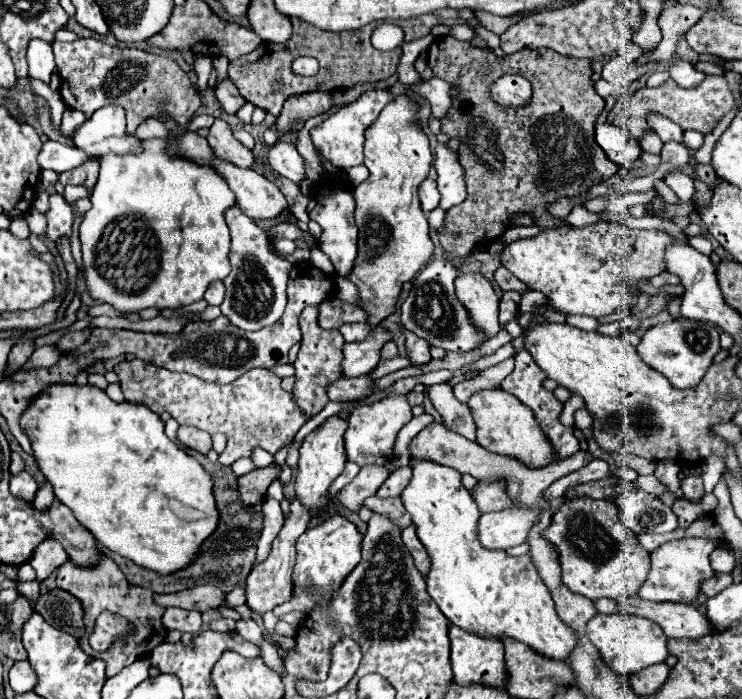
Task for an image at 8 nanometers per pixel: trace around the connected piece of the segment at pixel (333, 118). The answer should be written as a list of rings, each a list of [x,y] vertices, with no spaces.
[[[367,90],[355,102],[337,110],[335,114],[331,114],[323,124],[313,126],[311,140],[313,140],[315,148],[319,148],[323,152],[323,156],[341,170],[363,164],[363,142],[365,142],[363,134],[365,134],[367,126],[379,116],[381,108],[391,100],[391,96],[393,96],[391,90]]]

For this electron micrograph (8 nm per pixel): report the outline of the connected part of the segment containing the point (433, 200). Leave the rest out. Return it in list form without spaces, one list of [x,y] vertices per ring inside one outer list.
[[[427,178],[427,180],[421,182],[421,186],[419,186],[419,200],[421,200],[421,206],[423,206],[425,214],[429,214],[431,210],[435,210],[439,206],[439,192],[437,192],[435,180]]]

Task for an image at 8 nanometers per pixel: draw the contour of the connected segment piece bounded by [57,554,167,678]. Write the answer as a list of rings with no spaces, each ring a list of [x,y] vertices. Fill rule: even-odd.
[[[99,554],[97,562],[95,564],[89,564],[89,566],[79,566],[75,564],[71,558],[61,564],[57,568],[57,586],[71,592],[75,598],[81,600],[83,604],[83,610],[85,610],[85,634],[83,638],[79,640],[81,648],[85,650],[85,653],[89,656],[102,659],[106,661],[106,678],[111,678],[115,674],[119,674],[125,666],[133,664],[137,658],[145,658],[151,654],[151,650],[155,646],[159,646],[165,636],[167,636],[167,630],[163,628],[161,624],[161,616],[165,612],[165,608],[161,608],[159,604],[155,604],[153,600],[153,592],[147,590],[147,588],[141,588],[141,586],[133,586],[125,580],[121,568],[105,554]],[[101,612],[113,612],[117,616],[123,616],[131,622],[131,630],[123,636],[123,638],[116,640],[111,648],[103,653],[96,652],[89,646],[89,636],[93,634],[93,628],[95,628],[95,620]]]

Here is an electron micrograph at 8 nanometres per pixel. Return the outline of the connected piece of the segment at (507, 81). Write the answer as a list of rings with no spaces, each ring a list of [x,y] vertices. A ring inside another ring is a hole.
[[[501,76],[493,82],[491,94],[501,106],[521,106],[531,98],[531,84],[519,76]]]

